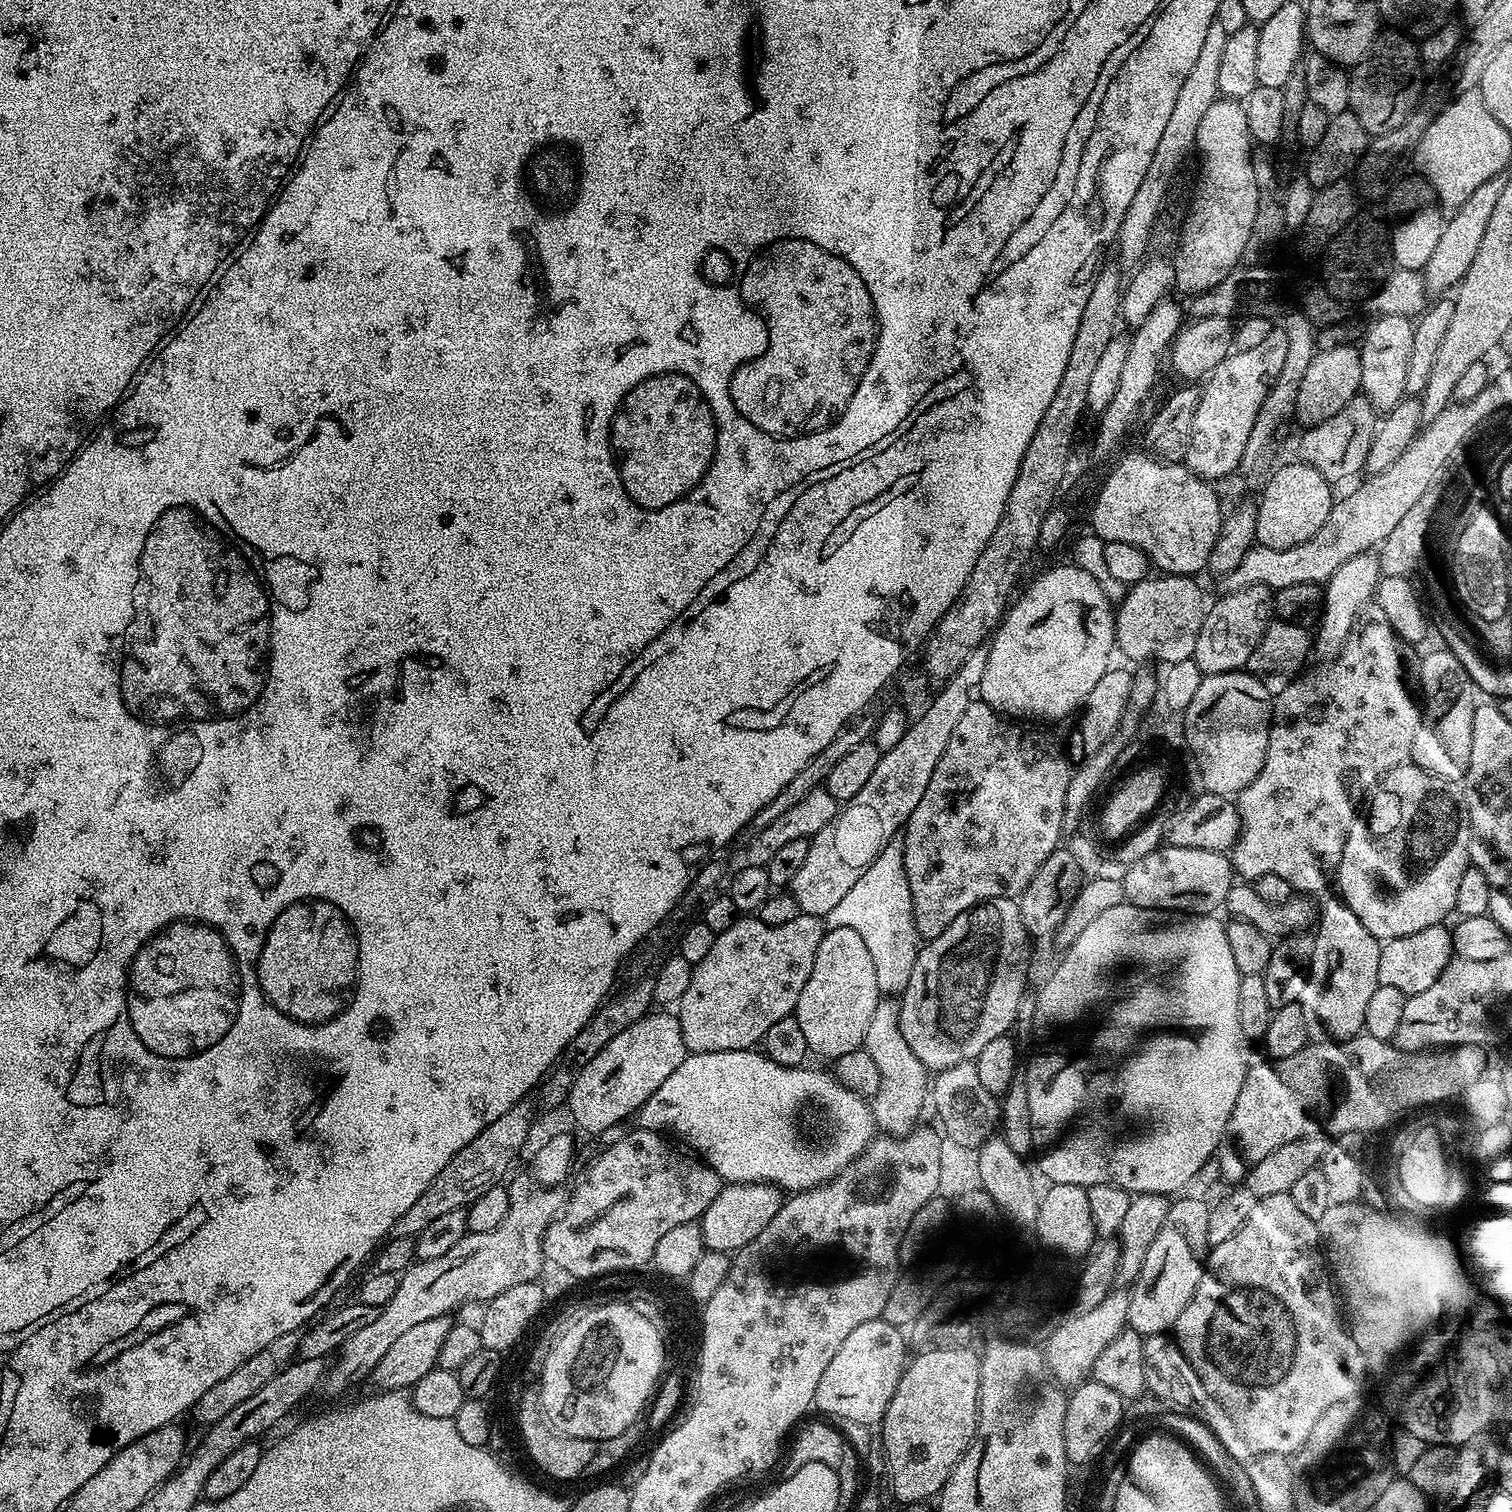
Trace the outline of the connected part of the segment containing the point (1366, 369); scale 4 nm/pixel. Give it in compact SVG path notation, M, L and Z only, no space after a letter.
M1390 314L1375 317L1369 324L1372 325L1363 329L1358 344L1362 362L1360 386L1362 395L1372 403L1377 413L1383 414L1398 406L1398 402L1406 396L1406 369L1414 343L1413 321L1407 316Z

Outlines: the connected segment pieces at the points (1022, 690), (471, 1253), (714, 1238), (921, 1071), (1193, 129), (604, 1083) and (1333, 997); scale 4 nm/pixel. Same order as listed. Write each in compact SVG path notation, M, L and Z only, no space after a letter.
M1067 562L1067 564L1060 564L1057 566L1057 568L1050 569L1049 572L1042 573L1041 576L1038 577L1037 580L1034 581L1033 584L1021 594L1020 601L1018 601L1016 605L1014 604L1015 603L1013 603L1011 607L1007 609L1007 612L1004 614L998 627L995 629L994 635L991 637L990 645L987 647L988 658L986 660L986 670L982 670L982 682L980 683L980 687L978 689L979 699L983 701L983 703L989 704L989 706L992 707L996 712L1001 713L1009 718L1028 718L1024 716L1037 716L1037 718L1040 720L1060 720L1063 718L1063 716L1070 715L1072 711L1075 713L1077 709L1083 705L1084 701L1088 699L1090 690L1094 690L1094 686L1097 684L1098 678L1102 678L1102 674L1106 674L1108 672L1110 667L1110 661L1108 661L1108 659L1111 658L1112 652L1114 656L1114 649L1116 648L1116 617L1114 615L1113 601L1108 599L1107 594L1102 590L1102 586L1100 586L1099 583L1095 581L1095 578L1091 577L1086 570L1077 568L1072 562Z
M528 1174L514 1177L512 1184L507 1185L507 1189L510 1210L506 1210L506 1218L502 1222L502 1226L494 1226L494 1230L485 1232L469 1232L452 1249L446 1250L446 1254L442 1254L442 1258L416 1260L406 1271L400 1273L398 1294L394 1294L394 1298L390 1298L390 1302L385 1308L377 1311L374 1322L370 1322L370 1326L358 1330L358 1334L354 1334L354 1338L350 1338L340 1347L340 1351L335 1353L328 1374L324 1378L323 1391L344 1392L351 1384L356 1384L359 1380L367 1381L371 1377L374 1366L378 1366L378 1362L382 1362L386 1350L390 1350L390 1345L406 1330L419 1326L421 1322L427 1322L429 1318L455 1313L455 1308L459 1304L466 1303L467 1300L487 1302L498 1294L502 1294L502 1290L510 1290L510 1286L518 1286L522 1282L533 1282L537 1279L536 1275L546 1268L544 1235L552 1221L560 1215L562 1196L560 1200L558 1194L560 1192L555 1187L544 1187Z
M725 1183L721 1187L718 1198L714 1198L710 1206L706 1206L704 1215L698 1221L705 1249L709 1252L729 1254L739 1252L747 1244L754 1242L754 1238L758 1238L758 1234L762 1234L766 1226L770 1226L774 1214L778 1214L781 1203L781 1189L774 1184Z
M882 998L875 1007L867 1027L864 1049L879 1072L879 1090L870 1098L871 1112L877 1127L890 1136L905 1136L916 1127L928 1102L930 1078L928 1070L910 1050L900 1028L900 1004L894 998Z
M1216 23L1206 30L1206 40L1202 42L1202 50L1186 74L1186 82L1182 82L1182 90L1178 90L1178 98L1174 101L1174 110L1166 122L1166 130L1162 130L1162 138L1158 138L1158 150L1154 150L1154 158L1146 170L1146 178L1142 178L1142 186L1134 193L1130 207L1126 209L1126 218L1122 218L1120 233L1115 243L1120 244L1119 263L1128 270L1135 269L1149 255L1148 243L1152 240L1152 223L1160 216L1164 208L1164 199L1168 196L1168 187L1180 168L1180 163L1187 158L1196 146L1198 122L1202 122L1206 110L1218 99L1218 69L1222 66L1222 49L1226 46L1226 30Z
M649 1011L647 1016L634 1022L634 1026L626 1026L622 1034L610 1038L610 1042L606 1042L606 1046L598 1050L598 1054L594 1054L594 1058L590 1058L590 1062L586 1062L586 1066L576 1072L576 1080L572 1083L566 1108L567 1111L572 1111L573 1122L582 1131L608 1132L615 1124L622 1123L628 1115L629 1119L639 1112L640 1107L650 1098L650 1094L654 1094L654 1090L658 1090L658 1086L662 1086L662 1082L666 1082L666 1078L670 1078L670 1074L674 1074L674 1070L678 1070L678 1066L682 1066L682 1062L690 1055L686 1042L682 1042L679 1015L672 1013L671 1016L668 1012L671 1011Z
M1332 894L1329 900L1324 900L1318 904L1318 919L1315 921L1314 928L1314 958L1310 962L1310 970L1306 978L1306 986L1302 986L1302 994L1298 1003L1302 1006L1302 1015L1306 1018L1306 1030L1309 1037L1316 1042L1339 1042L1348 1040L1352 1036L1361 1035L1364 1027L1364 1019L1366 1018L1366 1005L1370 1002L1370 997L1374 995L1374 990L1380 985L1378 982L1378 958L1380 957L1381 941L1374 938L1374 934L1370 934L1370 930L1366 930L1366 926L1362 926L1362 922L1358 922L1358 914L1354 914L1354 910L1350 910L1350 906L1346 906L1339 895Z

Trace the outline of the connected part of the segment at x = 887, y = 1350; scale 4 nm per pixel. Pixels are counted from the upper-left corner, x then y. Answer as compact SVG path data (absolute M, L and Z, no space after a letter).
M883 1318L857 1326L846 1337L846 1342L838 1346L838 1354L830 1358L830 1366L826 1366L818 1382L815 1411L825 1412L828 1415L825 1417L837 1421L850 1418L850 1422L879 1425L890 1406L890 1398L894 1398L894 1390L898 1390L898 1382L906 1367L904 1334Z

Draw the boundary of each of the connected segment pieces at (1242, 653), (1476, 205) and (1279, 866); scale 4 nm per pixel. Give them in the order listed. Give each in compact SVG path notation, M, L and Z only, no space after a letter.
M1245 584L1243 588L1225 591L1221 600L1211 601L1205 611L1202 630L1198 630L1198 642L1194 645L1193 662L1205 676L1223 672L1239 672L1247 669L1250 654L1274 619L1273 589L1261 584Z
M1498 175L1482 182L1458 210L1451 213L1445 219L1442 226L1442 235L1438 237L1438 243L1433 252L1430 253L1430 262L1426 262L1424 267L1424 284L1428 287L1429 293L1444 294L1447 290L1455 289L1456 285L1470 270L1470 262L1474 262L1474 257L1478 254L1478 245L1482 243L1482 234L1486 234L1486 222L1490 222L1494 214L1494 205L1498 203L1498 194L1502 194L1504 176Z
M1373 614L1365 624L1363 622L1356 624L1340 647L1340 651L1327 662L1321 663L1324 664L1321 668L1314 669L1309 676L1307 674L1297 676L1275 697L1272 710L1274 723L1268 735L1266 762L1260 773L1240 791L1239 796L1235 797L1234 800L1240 819L1240 833L1236 841L1232 843L1230 859L1237 877L1248 882L1255 882L1266 874L1278 874L1278 878L1282 878L1282 882L1290 882L1292 889L1300 894L1320 892L1331 880L1333 883L1334 877L1340 871L1342 850L1346 850L1346 838L1350 834L1350 826L1358 818L1356 807L1359 804L1361 807L1366 793L1386 773L1394 770L1400 764L1409 763L1412 754L1414 734L1418 734L1418 726L1420 725L1421 705L1418 703L1417 697L1416 700L1412 697L1412 692L1408 689L1407 682L1404 681L1404 664L1400 661L1404 656L1404 651L1406 651L1406 645L1403 640L1398 638L1398 634L1394 634L1390 622L1386 622L1386 618L1382 615Z

